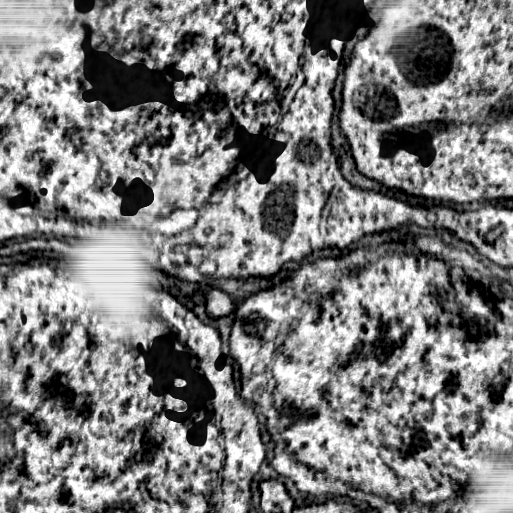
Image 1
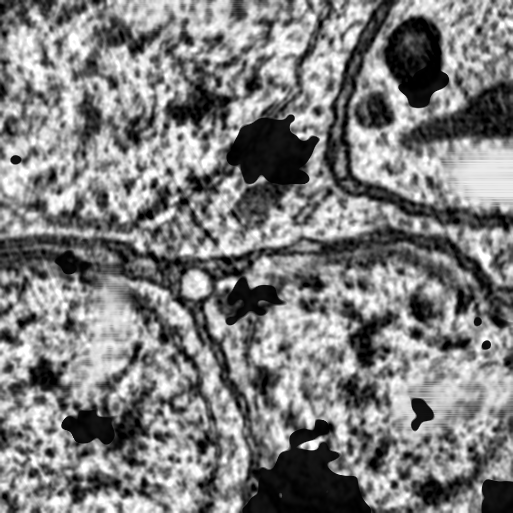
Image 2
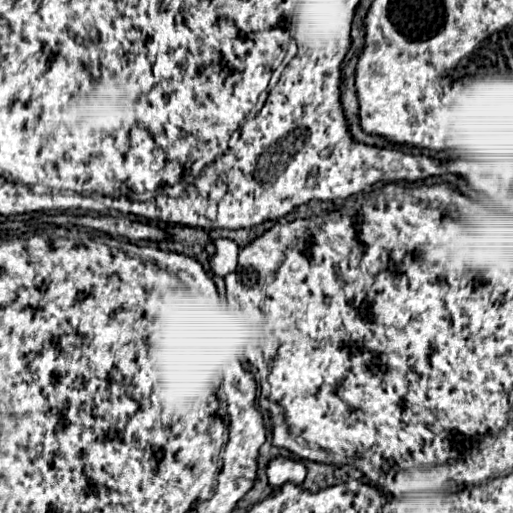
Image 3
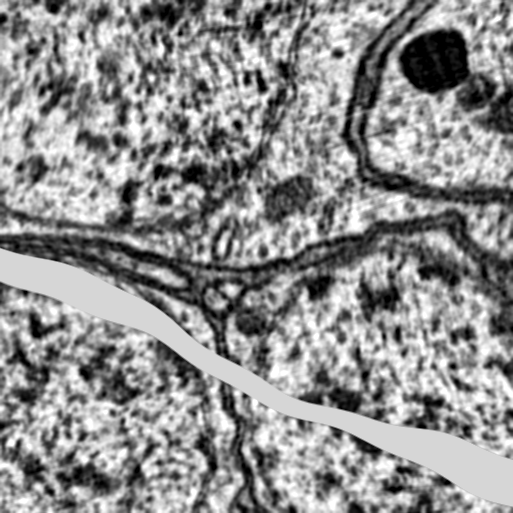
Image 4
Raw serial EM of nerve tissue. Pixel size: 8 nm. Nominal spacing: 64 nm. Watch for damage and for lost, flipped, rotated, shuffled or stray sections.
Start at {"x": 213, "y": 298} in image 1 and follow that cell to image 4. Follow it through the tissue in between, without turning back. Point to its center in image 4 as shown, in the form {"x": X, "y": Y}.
{"x": 232, "y": 291}

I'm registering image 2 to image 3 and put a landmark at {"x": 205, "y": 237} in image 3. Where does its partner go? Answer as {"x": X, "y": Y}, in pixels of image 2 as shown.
{"x": 179, "y": 260}

